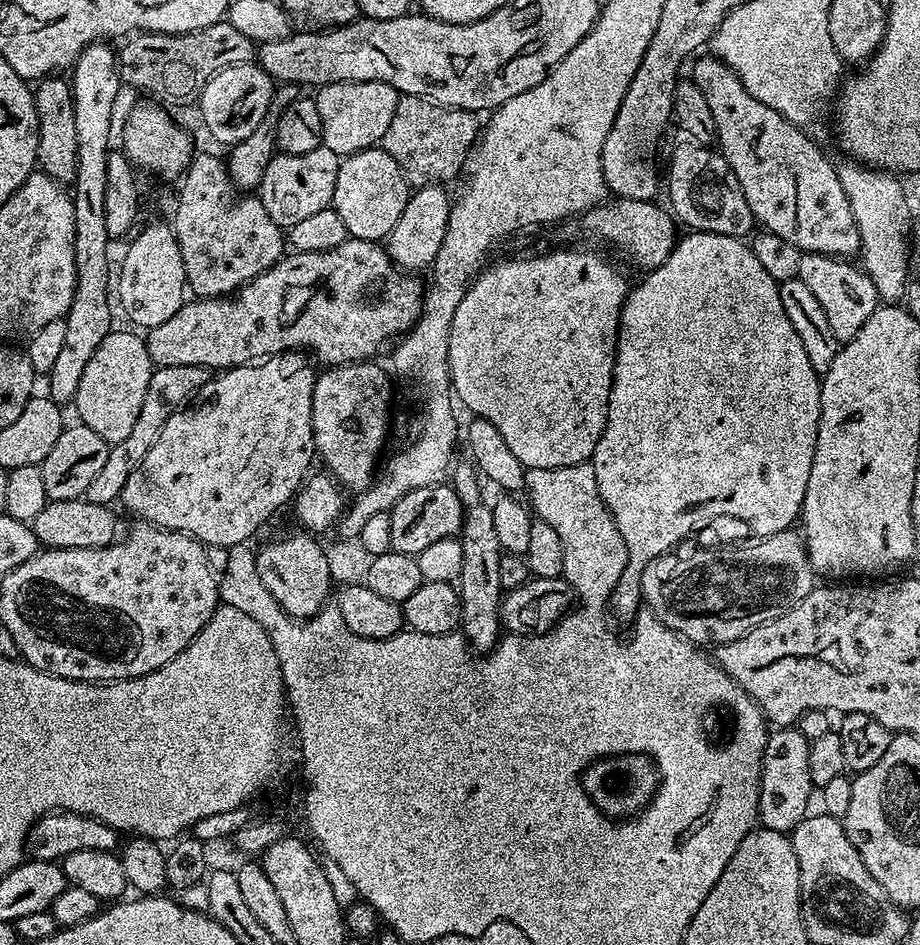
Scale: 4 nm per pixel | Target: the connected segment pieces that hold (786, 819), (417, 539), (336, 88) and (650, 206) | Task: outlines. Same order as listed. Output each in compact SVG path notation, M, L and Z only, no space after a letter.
M795 727L776 728L769 735L764 747L764 764L760 767L758 820L763 827L788 834L809 815L808 803L814 800L814 789L810 782L809 743Z
M451 483L431 484L418 490L410 490L388 513L390 518L391 551L407 556L419 556L426 546L431 546L442 538L456 538L464 527L464 507L460 505L458 494Z
M377 80L322 84L317 92L320 93L315 93L314 99L318 118L322 118L323 147L334 150L341 158L377 147L383 141L401 98L401 93L395 92L389 84Z
M619 198L591 208L579 217L580 228L592 240L601 240L609 244L616 252L628 256L628 260L636 268L651 270L662 266L666 258L676 249L678 239L677 221L667 207L659 206L651 200L636 201Z

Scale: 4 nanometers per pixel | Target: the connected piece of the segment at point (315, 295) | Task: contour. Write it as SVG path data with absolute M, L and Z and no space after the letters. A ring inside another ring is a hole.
M350 238L346 242L342 242L342 246L338 246L334 250L292 252L291 254L281 256L277 264L265 268L249 284L243 284L234 293L215 298L189 299L180 307L178 314L174 314L174 318L166 318L166 322L162 322L162 326L154 326L147 329L146 343L148 345L148 353L153 365L161 368L194 366L195 368L205 370L237 368L240 364L251 364L257 358L277 356L279 352L289 350L307 350L317 361L320 359L324 366L353 364L356 361L371 361L376 356L374 354L379 350L380 344L386 343L391 336L396 336L395 338L403 337L404 333L412 329L412 325L415 324L420 316L421 305L418 303L418 292L416 296L416 279L415 275L405 274L401 269L397 268L393 264L392 259L388 257L387 251L375 240L353 240Z

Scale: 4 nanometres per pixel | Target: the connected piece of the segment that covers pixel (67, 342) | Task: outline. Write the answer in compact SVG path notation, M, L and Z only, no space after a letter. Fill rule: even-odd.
M108 42L87 44L76 57L70 69L70 87L74 102L74 127L78 130L78 170L72 198L72 249L76 285L70 302L66 322L66 338L62 338L62 350L54 361L47 377L47 395L57 404L75 401L78 378L90 360L90 354L98 348L98 342L113 331L112 308L108 305L110 276L108 280L108 243L106 230L106 166L112 140L112 107L120 96L122 81L118 71L118 56Z

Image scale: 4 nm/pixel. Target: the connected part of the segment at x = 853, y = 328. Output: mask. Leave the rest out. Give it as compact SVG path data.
M806 252L798 262L798 279L806 282L806 286L818 298L826 319L830 321L830 330L834 330L834 338L847 342L866 326L866 318L874 314L881 303L878 290L874 290L874 282L868 277L863 267L852 265L853 261L838 256L827 256L817 252Z

